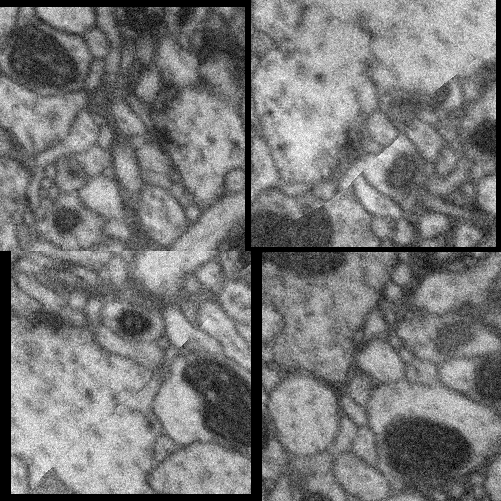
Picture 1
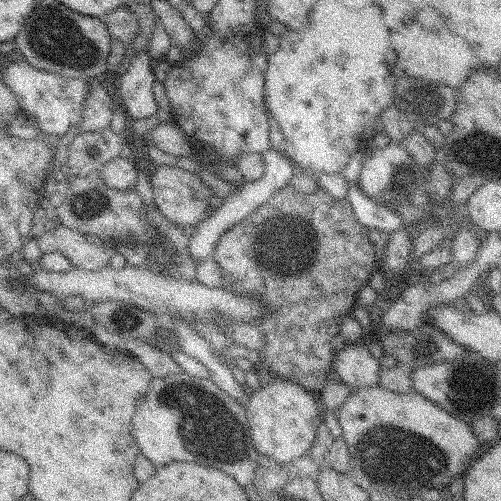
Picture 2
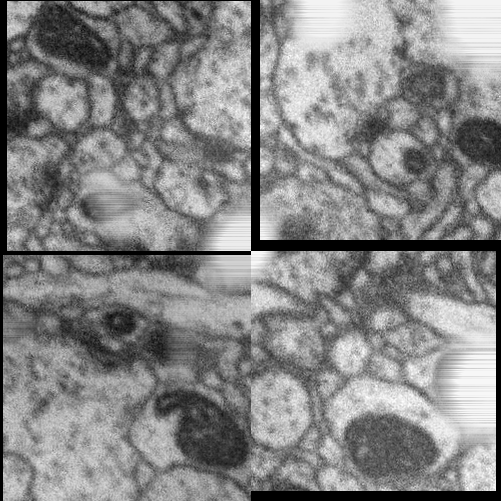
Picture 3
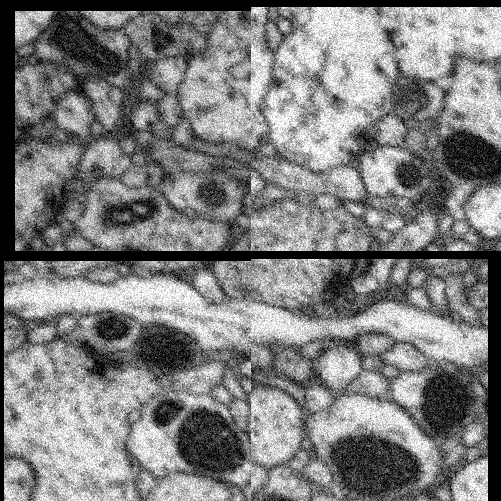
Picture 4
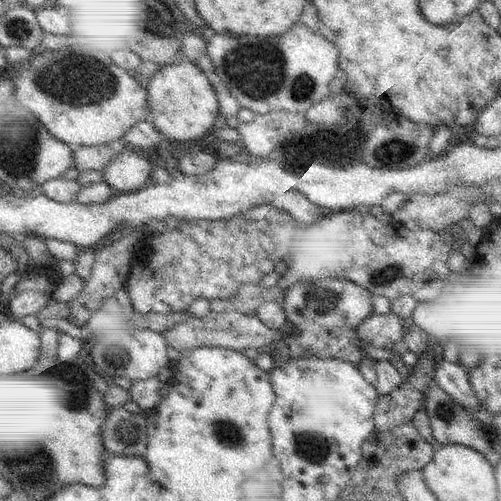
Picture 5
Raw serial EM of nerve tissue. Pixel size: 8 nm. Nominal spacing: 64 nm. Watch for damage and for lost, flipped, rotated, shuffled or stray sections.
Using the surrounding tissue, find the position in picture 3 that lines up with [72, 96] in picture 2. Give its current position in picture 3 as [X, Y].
[79, 97]

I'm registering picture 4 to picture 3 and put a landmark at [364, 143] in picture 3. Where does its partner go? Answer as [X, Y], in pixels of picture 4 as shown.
[354, 161]

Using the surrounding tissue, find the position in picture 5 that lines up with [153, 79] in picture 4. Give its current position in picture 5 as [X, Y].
[401, 403]

